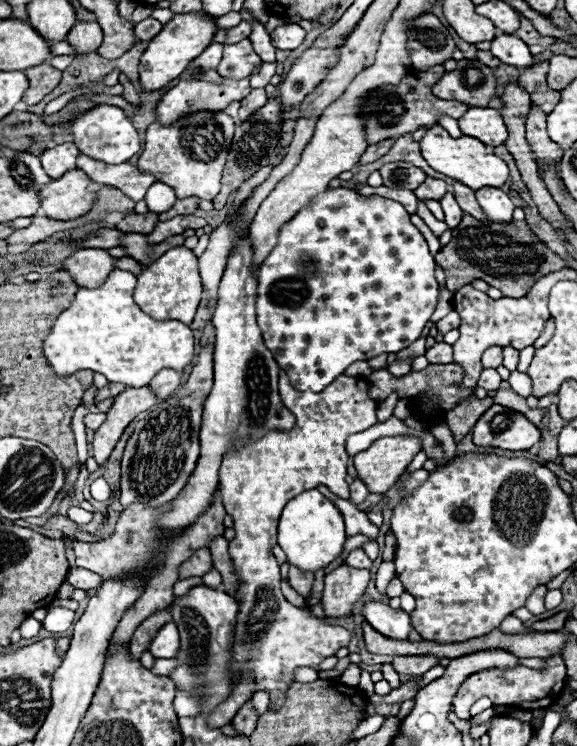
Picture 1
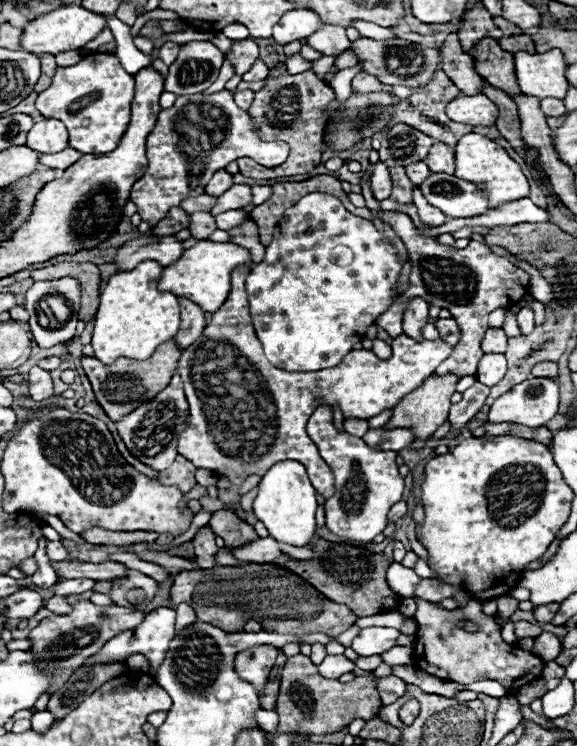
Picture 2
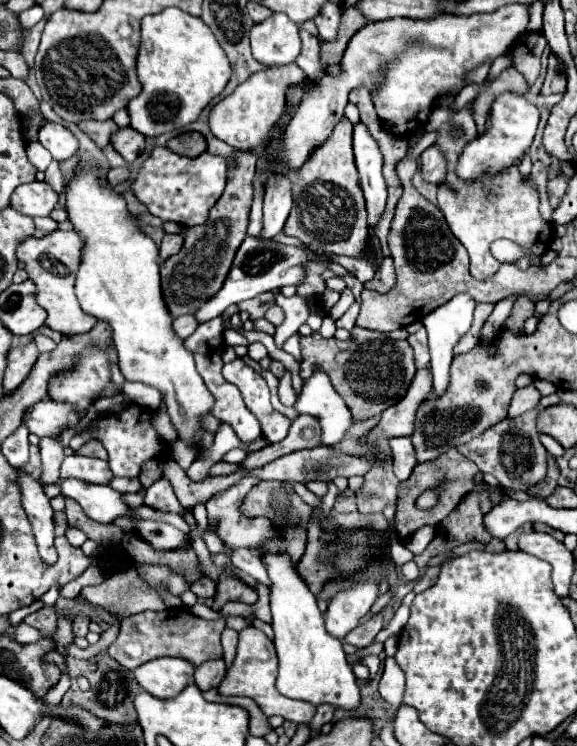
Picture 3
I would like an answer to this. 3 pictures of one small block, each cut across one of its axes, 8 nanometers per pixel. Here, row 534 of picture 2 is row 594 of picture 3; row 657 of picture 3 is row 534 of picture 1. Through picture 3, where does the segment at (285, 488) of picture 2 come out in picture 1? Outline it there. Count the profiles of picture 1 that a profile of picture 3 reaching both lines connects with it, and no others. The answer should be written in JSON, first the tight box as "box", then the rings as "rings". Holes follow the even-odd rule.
{"box":[278,490,346,572],"rings":[[[308,490],[290,500],[280,516],[278,544],[288,556],[288,564],[304,568],[304,572],[316,572],[326,568],[342,552],[346,542],[344,520],[340,510],[318,490]]]}

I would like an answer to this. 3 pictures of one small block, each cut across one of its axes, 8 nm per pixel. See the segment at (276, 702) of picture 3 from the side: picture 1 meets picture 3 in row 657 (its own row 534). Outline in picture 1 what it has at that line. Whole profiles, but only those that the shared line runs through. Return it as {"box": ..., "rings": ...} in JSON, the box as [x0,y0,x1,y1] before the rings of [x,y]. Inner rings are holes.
{"box":[218,370,378,710],"rings":[[[280,370],[280,398],[284,406],[294,414],[296,424],[290,430],[268,430],[262,438],[242,444],[240,448],[232,448],[222,456],[222,464],[218,470],[220,478],[220,496],[224,502],[226,512],[234,518],[234,530],[236,536],[230,542],[230,556],[236,564],[236,572],[242,580],[242,586],[238,590],[240,598],[240,610],[236,616],[236,644],[234,644],[234,680],[240,680],[248,668],[252,668],[256,676],[256,690],[268,690],[270,692],[270,708],[276,710],[284,702],[284,692],[294,682],[292,672],[300,666],[316,668],[322,658],[336,654],[338,648],[348,646],[352,634],[346,628],[328,624],[326,618],[318,618],[312,612],[306,612],[294,604],[290,604],[282,592],[280,592],[280,568],[276,558],[272,556],[272,546],[276,544],[276,530],[278,530],[278,518],[288,500],[294,496],[312,490],[320,484],[328,486],[332,494],[348,500],[350,488],[346,484],[346,440],[350,434],[362,432],[378,422],[376,418],[376,404],[368,396],[368,382],[366,378],[358,376],[346,376],[342,374],[336,378],[328,388],[322,392],[300,392],[294,390],[288,384],[288,376],[284,370]]]}

